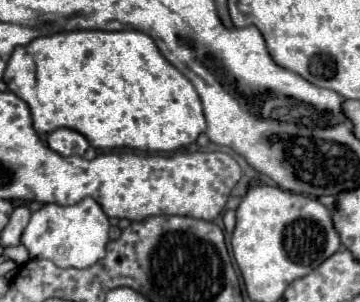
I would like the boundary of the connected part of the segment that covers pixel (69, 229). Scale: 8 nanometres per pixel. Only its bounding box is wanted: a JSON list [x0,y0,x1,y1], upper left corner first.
[22,198,108,268]

